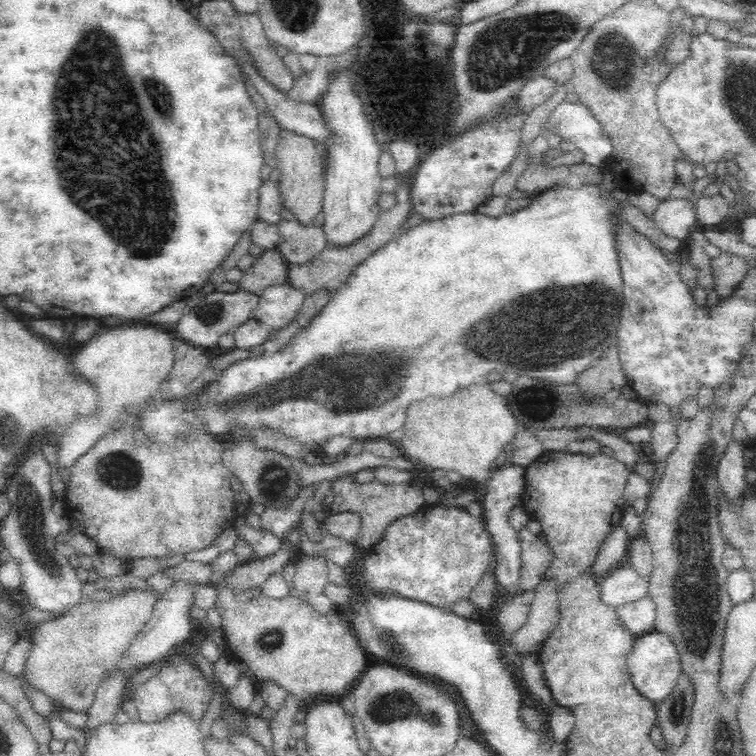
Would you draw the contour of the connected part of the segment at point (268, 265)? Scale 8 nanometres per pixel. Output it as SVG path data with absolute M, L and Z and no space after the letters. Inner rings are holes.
M262 262L253 264L243 272L242 278L238 280L239 288L259 295L268 285L282 284L289 281L288 263Z

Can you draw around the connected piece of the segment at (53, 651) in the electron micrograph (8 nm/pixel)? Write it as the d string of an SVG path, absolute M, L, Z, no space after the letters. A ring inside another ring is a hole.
M156 587L127 588L121 593L111 593L110 598L102 602L98 602L94 597L85 599L64 617L37 624L32 636L33 645L23 672L30 684L42 689L52 701L55 700L57 704L62 704L72 712L87 714L90 706L94 706L95 690L100 686L99 676L150 618L152 606L158 600L159 593Z

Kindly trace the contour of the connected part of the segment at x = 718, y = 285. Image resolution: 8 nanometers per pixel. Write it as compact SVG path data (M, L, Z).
M720 250L718 256L709 258L707 267L719 306L732 300L749 271L749 266L742 257L724 250Z

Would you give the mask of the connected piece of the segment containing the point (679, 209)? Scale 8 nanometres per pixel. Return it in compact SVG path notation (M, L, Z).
M684 199L661 200L652 212L652 220L662 234L683 240L687 240L697 225Z

